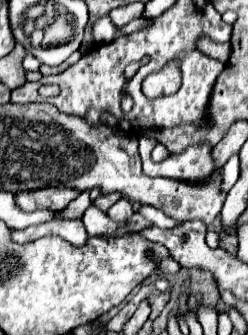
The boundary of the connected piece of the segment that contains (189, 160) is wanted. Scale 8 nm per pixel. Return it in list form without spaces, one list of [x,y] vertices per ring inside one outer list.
[[[142,138],[142,172],[152,178],[176,178],[198,182],[214,172],[214,164],[210,158],[210,148],[206,144],[188,148],[182,154],[172,154],[164,162],[152,162],[150,140]]]

